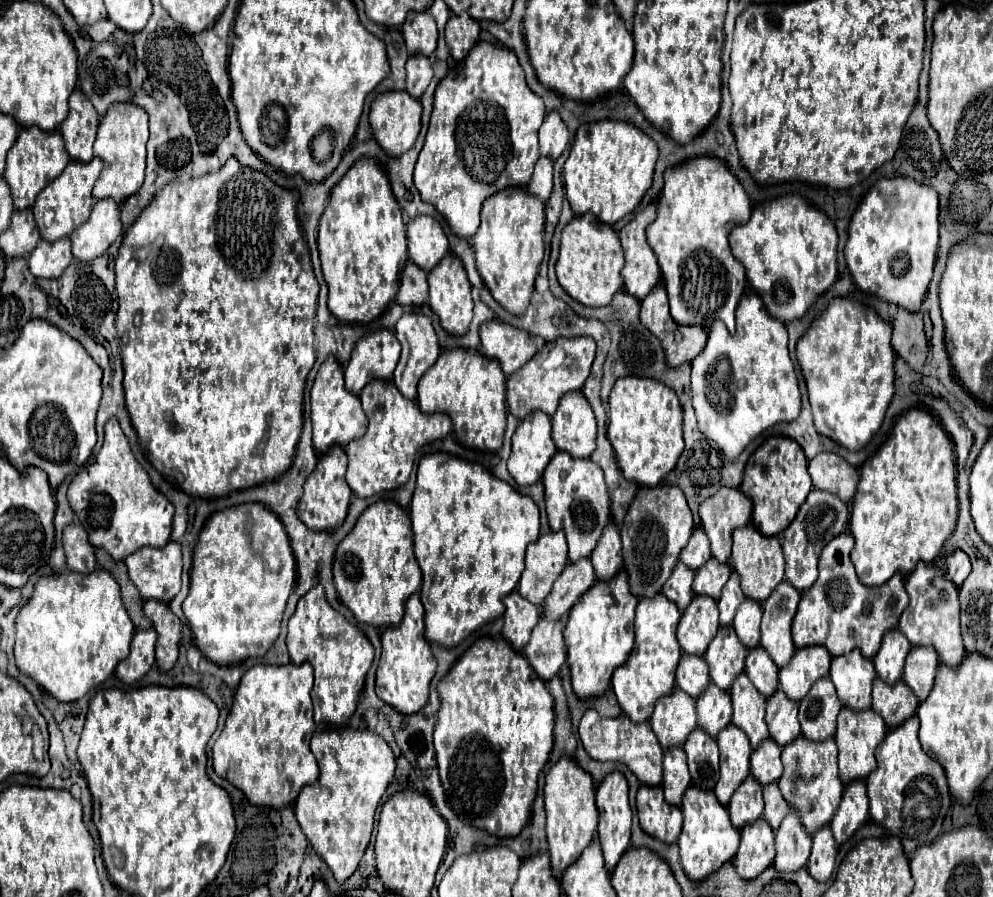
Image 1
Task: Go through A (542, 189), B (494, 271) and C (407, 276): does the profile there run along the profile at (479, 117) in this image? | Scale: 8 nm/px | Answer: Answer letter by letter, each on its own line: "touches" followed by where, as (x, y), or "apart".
A: touches (533, 170)
B: touches (488, 198)
C: apart

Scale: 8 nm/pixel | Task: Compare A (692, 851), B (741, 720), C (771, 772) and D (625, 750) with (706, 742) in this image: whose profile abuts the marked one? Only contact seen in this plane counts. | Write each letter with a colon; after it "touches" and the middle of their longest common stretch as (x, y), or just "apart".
A: touches (701, 787)
B: apart
C: apart
D: apart

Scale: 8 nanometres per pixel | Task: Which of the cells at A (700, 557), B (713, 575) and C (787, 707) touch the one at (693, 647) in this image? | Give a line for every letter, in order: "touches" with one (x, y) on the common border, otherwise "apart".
A: apart
B: touches (707, 595)
C: apart

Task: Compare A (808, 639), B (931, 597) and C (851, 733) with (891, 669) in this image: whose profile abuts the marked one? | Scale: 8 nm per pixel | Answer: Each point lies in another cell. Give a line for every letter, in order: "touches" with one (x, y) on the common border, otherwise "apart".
A: touches (881, 640)
B: touches (904, 635)
C: apart

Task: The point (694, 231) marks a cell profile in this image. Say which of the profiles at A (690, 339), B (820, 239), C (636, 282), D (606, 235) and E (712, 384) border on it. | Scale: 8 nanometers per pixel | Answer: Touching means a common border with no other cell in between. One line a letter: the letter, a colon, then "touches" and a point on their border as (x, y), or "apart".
A: touches (673, 316)
B: touches (733, 253)
C: touches (649, 245)
D: apart
E: touches (734, 317)

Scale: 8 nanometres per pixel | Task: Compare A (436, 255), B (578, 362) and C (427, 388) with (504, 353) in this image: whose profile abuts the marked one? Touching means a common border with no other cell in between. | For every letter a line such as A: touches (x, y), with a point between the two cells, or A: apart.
A: apart
B: touches (524, 365)
C: touches (494, 359)

